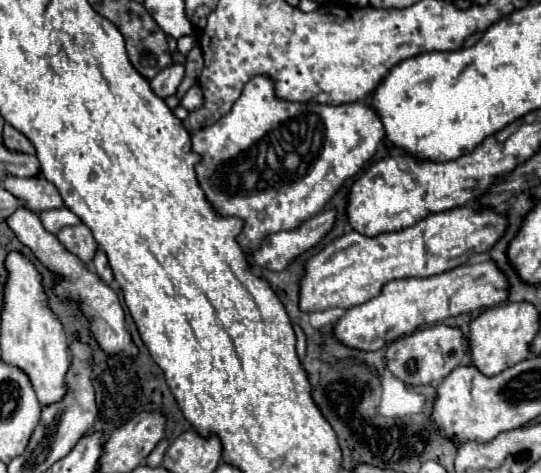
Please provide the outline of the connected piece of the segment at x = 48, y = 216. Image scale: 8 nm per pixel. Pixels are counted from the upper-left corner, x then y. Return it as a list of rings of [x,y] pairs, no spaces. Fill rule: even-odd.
[[[69,208],[45,210],[45,212],[39,212],[39,218],[41,218],[45,230],[51,232],[51,234],[57,234],[63,226],[75,226],[75,224],[81,222]]]

